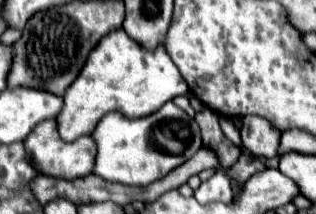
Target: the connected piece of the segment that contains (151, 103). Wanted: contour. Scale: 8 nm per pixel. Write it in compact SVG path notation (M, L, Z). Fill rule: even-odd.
M116 29L116 33L108 33L108 37L104 37L96 49L92 49L80 77L76 77L76 81L68 87L64 107L56 117L58 133L64 141L76 141L82 135L90 135L100 117L110 111L120 111L130 119L146 117L156 113L166 101L186 93L188 85L180 77L180 71L168 57L164 45L148 51L130 39L124 29Z

